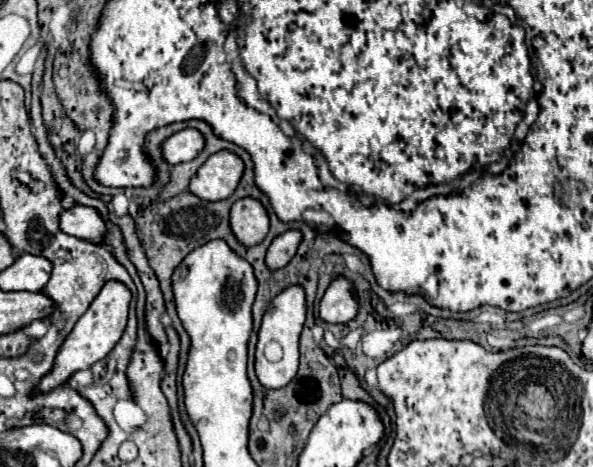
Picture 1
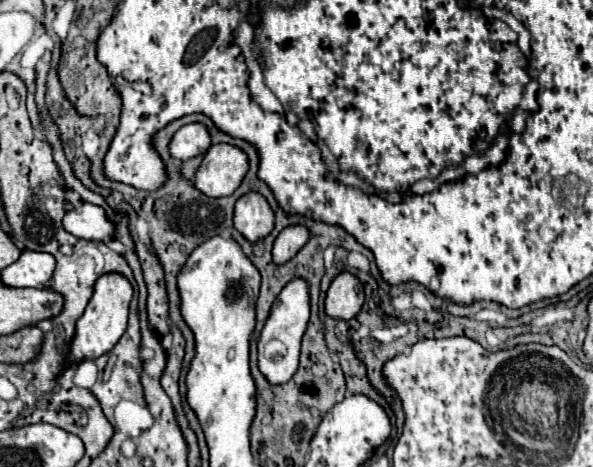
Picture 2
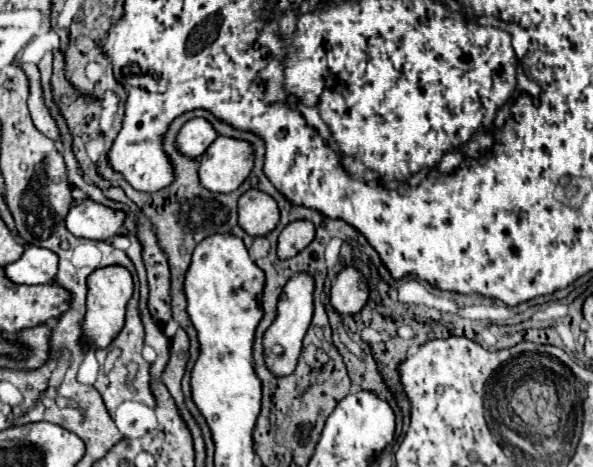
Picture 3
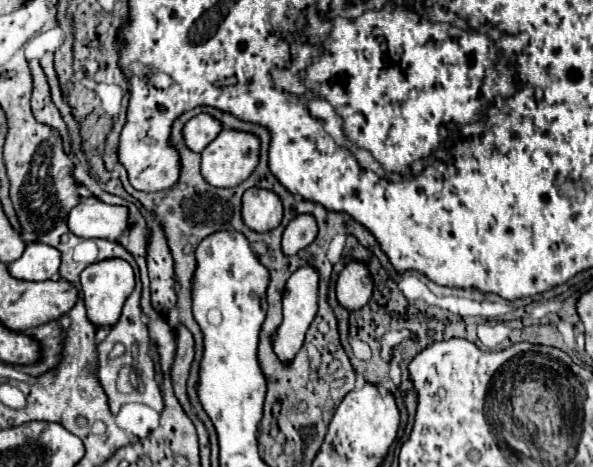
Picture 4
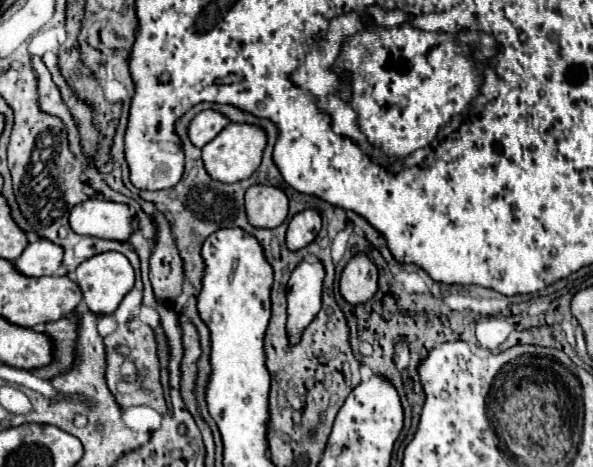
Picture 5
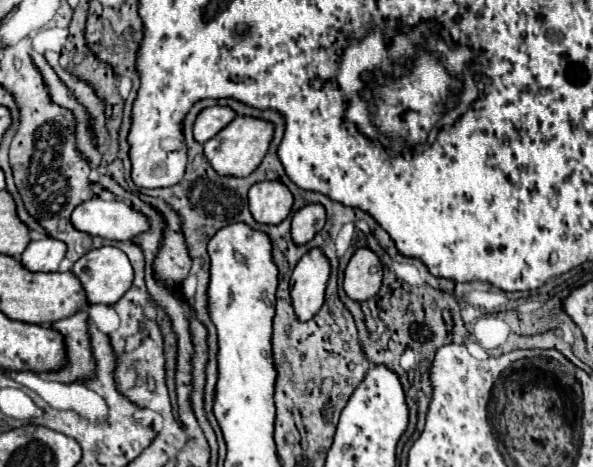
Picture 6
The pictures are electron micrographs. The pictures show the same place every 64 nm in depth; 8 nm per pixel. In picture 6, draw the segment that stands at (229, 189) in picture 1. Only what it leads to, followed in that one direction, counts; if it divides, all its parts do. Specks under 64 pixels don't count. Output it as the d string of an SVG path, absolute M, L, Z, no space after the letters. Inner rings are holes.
M236 116L226 128L222 128L214 138L204 142L204 154L212 168L222 176L248 176L258 168L268 152L274 136L274 124L254 116Z

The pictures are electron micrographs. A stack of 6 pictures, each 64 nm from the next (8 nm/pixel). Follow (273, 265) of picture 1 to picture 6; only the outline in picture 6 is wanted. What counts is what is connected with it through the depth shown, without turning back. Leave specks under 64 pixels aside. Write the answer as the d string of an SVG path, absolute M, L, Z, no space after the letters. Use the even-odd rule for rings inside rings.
M306 204L292 218L292 238L296 244L306 244L326 224L326 208L322 204Z

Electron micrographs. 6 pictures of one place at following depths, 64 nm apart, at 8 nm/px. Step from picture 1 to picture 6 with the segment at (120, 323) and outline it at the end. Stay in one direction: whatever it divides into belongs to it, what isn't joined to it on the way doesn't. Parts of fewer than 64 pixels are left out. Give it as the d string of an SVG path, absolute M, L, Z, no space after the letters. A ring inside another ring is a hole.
M114 246L90 250L74 262L72 272L80 278L90 304L114 304L134 278L128 256Z

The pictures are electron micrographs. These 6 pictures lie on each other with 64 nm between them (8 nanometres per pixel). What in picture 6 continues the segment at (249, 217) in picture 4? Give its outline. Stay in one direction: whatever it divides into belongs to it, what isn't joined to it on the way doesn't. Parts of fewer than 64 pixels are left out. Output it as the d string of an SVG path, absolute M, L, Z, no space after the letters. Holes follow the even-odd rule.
M266 180L250 188L248 204L256 222L278 224L290 214L294 196L280 180Z

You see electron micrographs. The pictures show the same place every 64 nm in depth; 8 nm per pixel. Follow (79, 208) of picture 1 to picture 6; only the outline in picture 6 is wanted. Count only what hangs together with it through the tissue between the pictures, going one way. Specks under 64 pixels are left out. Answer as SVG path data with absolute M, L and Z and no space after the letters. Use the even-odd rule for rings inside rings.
M98 196L78 204L70 220L78 230L106 240L134 240L150 228L142 212L124 202L106 202Z

